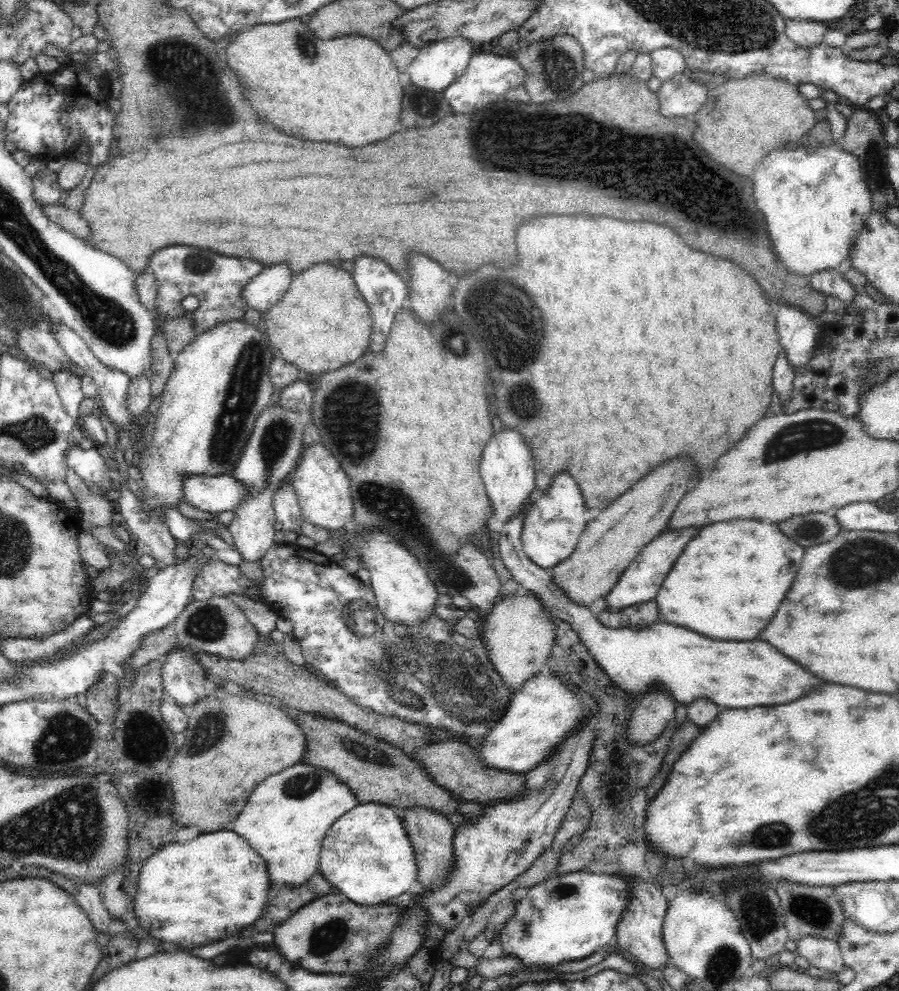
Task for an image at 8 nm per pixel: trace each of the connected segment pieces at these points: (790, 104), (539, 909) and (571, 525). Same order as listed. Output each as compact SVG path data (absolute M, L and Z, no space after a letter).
M766 74L726 80L722 86L710 89L706 100L691 117L696 120L694 140L716 162L740 176L752 174L750 170L775 148L804 143L804 136L817 123L815 112L798 91L798 85Z
M582 871L565 875L554 873L538 884L533 884L524 898L514 902L512 916L506 920L494 939L502 945L502 952L505 956L519 958L523 967L554 968L562 962L574 962L574 960L588 958L604 948L615 935L615 926L628 903L629 884L621 878L621 875Z
M557 472L545 493L538 493L535 503L532 503L525 512L521 542L526 557L543 569L553 568L567 560L576 550L579 538L588 524L584 519L584 512L586 508L578 484L572 480L570 474Z

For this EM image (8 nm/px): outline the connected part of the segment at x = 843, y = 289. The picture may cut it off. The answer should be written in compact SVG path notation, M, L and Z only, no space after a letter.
M826 269L822 272L815 272L808 276L811 286L817 291L824 293L826 296L837 296L844 303L849 305L857 293L844 274L839 273L836 269Z

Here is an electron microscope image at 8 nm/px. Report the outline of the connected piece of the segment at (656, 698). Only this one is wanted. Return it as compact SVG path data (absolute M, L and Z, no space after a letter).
M654 690L636 706L627 722L627 742L632 746L646 746L660 738L674 720L674 700Z

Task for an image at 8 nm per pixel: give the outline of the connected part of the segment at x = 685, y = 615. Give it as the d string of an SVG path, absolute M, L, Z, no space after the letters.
M732 520L704 525L686 544L680 558L674 561L671 571L664 577L664 584L655 598L659 614L670 624L684 626L716 640L754 640L768 626L770 618L790 590L804 552L801 545L780 532L778 524Z

